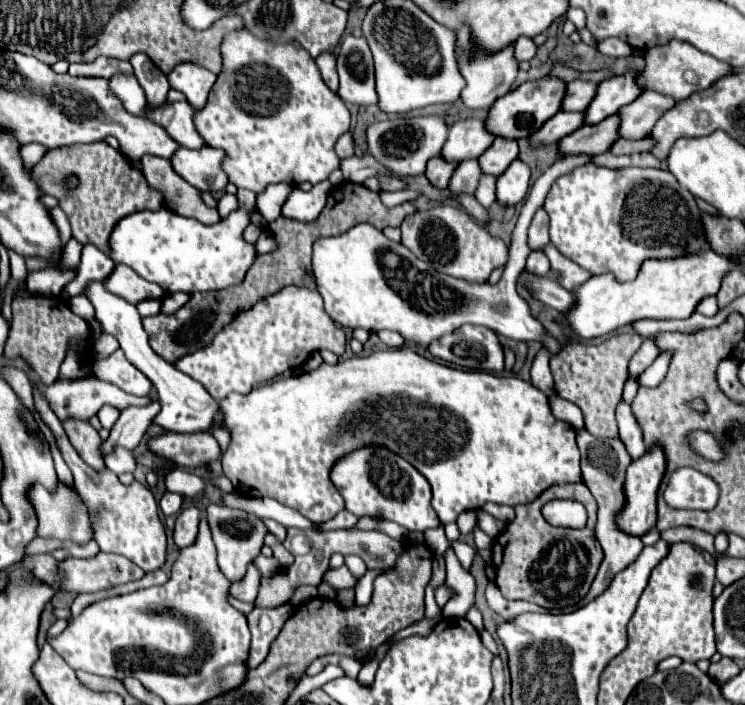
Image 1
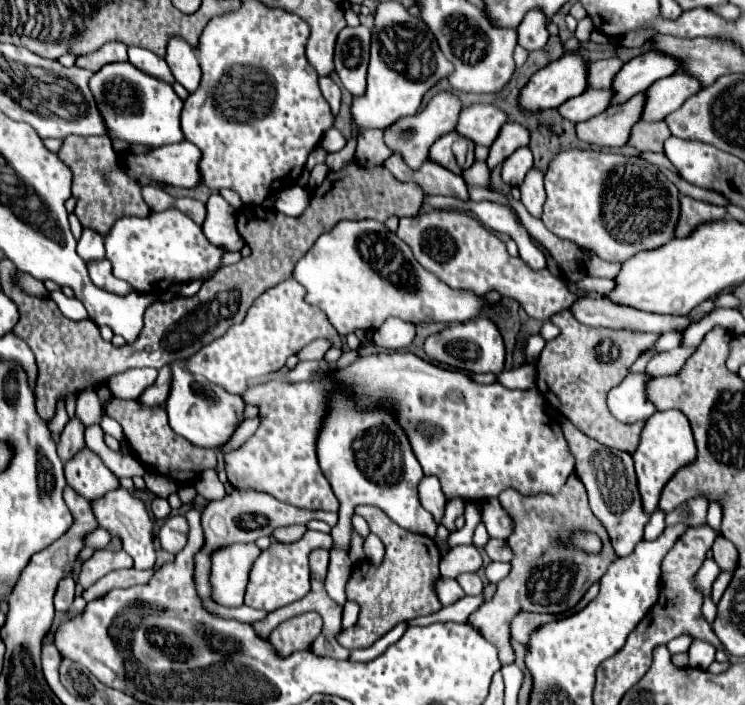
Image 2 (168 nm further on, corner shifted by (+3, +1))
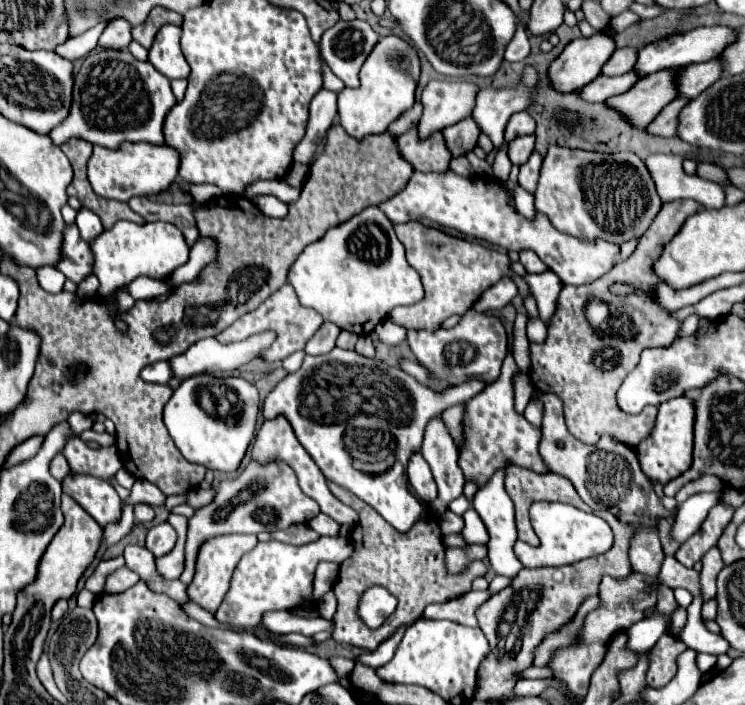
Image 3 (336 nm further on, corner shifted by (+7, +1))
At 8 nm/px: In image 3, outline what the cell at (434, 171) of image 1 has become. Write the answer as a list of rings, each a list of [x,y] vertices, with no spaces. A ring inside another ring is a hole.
[[[468,116],[468,118],[460,120],[458,124],[448,126],[442,134],[444,134],[446,146],[450,148],[452,158],[458,158],[458,156],[466,156],[470,150],[474,150],[480,130],[478,130],[476,122]]]

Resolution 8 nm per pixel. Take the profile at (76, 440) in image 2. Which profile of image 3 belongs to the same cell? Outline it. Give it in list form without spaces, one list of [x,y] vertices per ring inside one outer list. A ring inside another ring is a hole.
[[[58,452],[58,454],[54,456],[54,460],[50,462],[50,472],[52,472],[52,476],[54,476],[56,480],[62,480],[62,478],[70,472],[68,460],[64,458],[64,454],[62,454],[62,452]]]

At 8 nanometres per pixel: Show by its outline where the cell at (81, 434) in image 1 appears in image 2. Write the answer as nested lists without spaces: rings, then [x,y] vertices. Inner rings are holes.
[[[88,448],[80,450],[72,462],[64,464],[66,482],[88,502],[102,498],[106,492],[120,486],[118,478],[102,464],[102,460]]]

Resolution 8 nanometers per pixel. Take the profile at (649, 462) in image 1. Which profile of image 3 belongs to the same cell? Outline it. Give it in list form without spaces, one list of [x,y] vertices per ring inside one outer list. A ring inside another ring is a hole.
[[[672,398],[658,406],[656,424],[646,440],[636,446],[640,468],[652,484],[666,484],[672,478],[684,474],[692,464],[692,426],[694,426],[694,406],[690,398]]]

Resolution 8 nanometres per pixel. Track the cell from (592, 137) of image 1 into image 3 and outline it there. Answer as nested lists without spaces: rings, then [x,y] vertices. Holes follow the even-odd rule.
[[[660,70],[656,74],[650,74],[648,78],[642,78],[632,86],[632,90],[608,98],[606,106],[620,112],[632,126],[646,128],[652,118],[676,98],[676,86],[674,86],[674,70]]]

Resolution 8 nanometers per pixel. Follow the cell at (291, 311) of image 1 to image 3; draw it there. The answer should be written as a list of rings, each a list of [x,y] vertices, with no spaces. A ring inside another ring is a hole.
[[[286,282],[280,290],[276,290],[274,294],[270,294],[256,310],[244,314],[244,316],[238,318],[228,330],[220,332],[220,334],[216,336],[216,340],[218,340],[218,342],[224,342],[224,344],[232,344],[232,342],[240,342],[240,340],[244,340],[244,338],[250,338],[250,336],[254,336],[254,334],[260,334],[260,332],[270,330],[270,332],[276,334],[276,340],[272,342],[270,348],[262,350],[262,352],[258,354],[258,358],[264,360],[264,362],[276,362],[276,360],[284,360],[286,356],[290,356],[290,354],[302,350],[302,348],[306,346],[306,342],[308,342],[308,340],[316,334],[316,330],[322,326],[322,322],[324,322],[324,320],[320,318],[320,314],[318,314],[316,310],[304,308],[304,306],[298,302],[294,288]]]

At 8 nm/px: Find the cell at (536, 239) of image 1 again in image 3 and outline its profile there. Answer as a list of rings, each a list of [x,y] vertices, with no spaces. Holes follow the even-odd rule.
[[[534,152],[530,156],[530,160],[526,164],[520,166],[520,174],[518,174],[518,182],[520,186],[534,194],[536,192],[536,184],[538,184],[538,174],[540,174],[540,166],[542,166],[542,156],[538,152]]]

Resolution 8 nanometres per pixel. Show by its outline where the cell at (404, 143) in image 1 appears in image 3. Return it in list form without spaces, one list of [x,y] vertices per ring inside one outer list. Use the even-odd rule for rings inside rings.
[[[432,80],[421,96],[422,118],[418,124],[420,138],[444,130],[470,116],[478,88],[470,82]]]

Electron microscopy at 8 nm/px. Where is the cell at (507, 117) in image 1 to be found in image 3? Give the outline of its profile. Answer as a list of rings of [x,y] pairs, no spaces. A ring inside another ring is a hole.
[[[606,30],[592,38],[572,40],[564,52],[548,66],[548,80],[562,94],[572,90],[578,92],[600,74],[602,64],[610,58],[612,52],[612,30]]]

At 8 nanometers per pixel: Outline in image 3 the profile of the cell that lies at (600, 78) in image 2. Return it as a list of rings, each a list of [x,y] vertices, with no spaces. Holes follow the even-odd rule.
[[[620,48],[620,50],[614,50],[614,54],[602,66],[602,74],[604,76],[620,76],[620,74],[626,74],[626,72],[630,72],[634,68],[636,58],[638,58],[636,48]]]

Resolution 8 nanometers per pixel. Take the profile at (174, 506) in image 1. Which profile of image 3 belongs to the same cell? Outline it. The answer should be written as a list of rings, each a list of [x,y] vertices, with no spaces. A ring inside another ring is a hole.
[[[136,504],[134,506],[134,516],[138,522],[152,522],[154,518],[154,508],[148,504]]]

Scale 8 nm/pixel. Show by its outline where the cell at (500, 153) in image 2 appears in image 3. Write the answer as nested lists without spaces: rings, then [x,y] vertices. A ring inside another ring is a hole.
[[[518,112],[510,118],[508,126],[506,126],[506,134],[504,134],[504,140],[506,142],[512,142],[514,138],[518,136],[526,136],[526,134],[534,134],[534,122],[532,122],[532,116],[526,114],[526,112]]]

